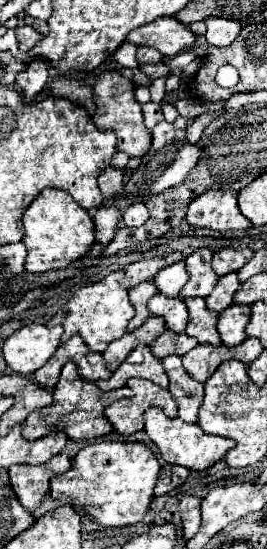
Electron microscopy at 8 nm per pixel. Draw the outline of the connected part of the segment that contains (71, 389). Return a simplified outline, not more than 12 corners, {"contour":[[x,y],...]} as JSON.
{"contour":[[66,363],[54,403],[26,417],[22,437],[74,441],[112,431],[104,409],[130,387],[100,391]]}

